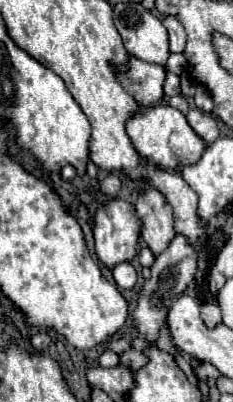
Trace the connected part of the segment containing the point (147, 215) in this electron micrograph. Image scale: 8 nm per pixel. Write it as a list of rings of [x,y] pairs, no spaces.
[[[145,188],[137,196],[137,216],[143,224],[143,240],[157,256],[161,254],[171,238],[175,236],[173,230],[173,208],[167,204],[165,196],[155,188]]]

